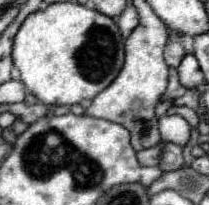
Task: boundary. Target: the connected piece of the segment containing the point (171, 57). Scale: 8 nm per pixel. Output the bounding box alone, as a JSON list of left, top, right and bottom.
[164,39,186,67]

